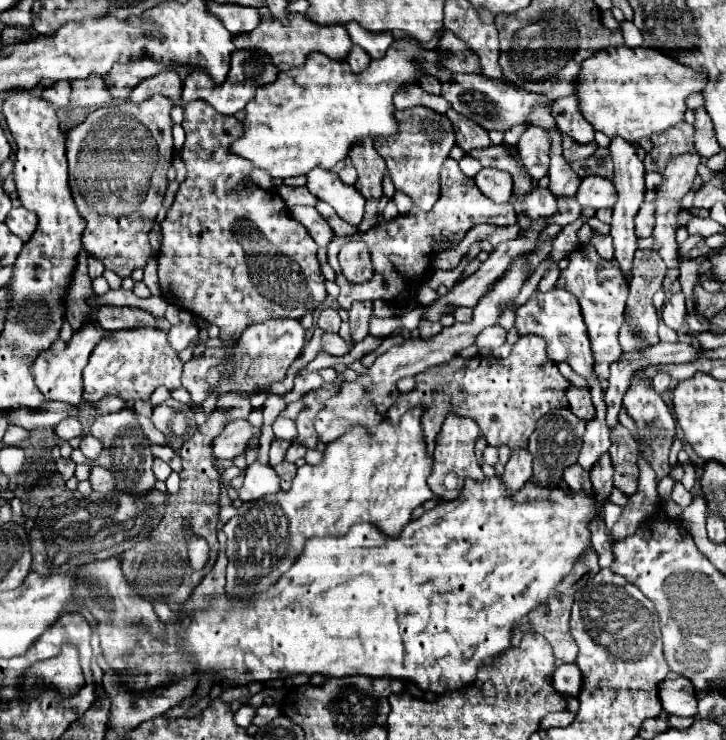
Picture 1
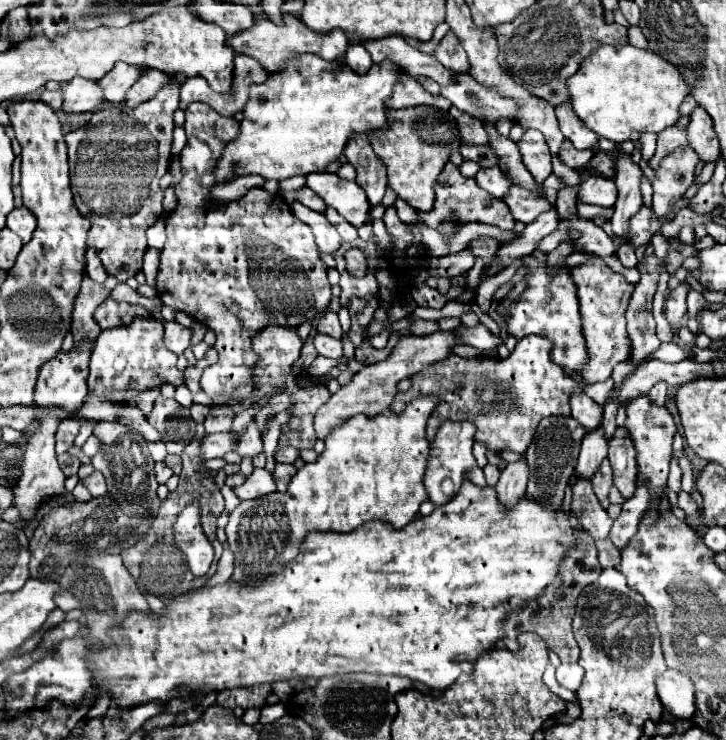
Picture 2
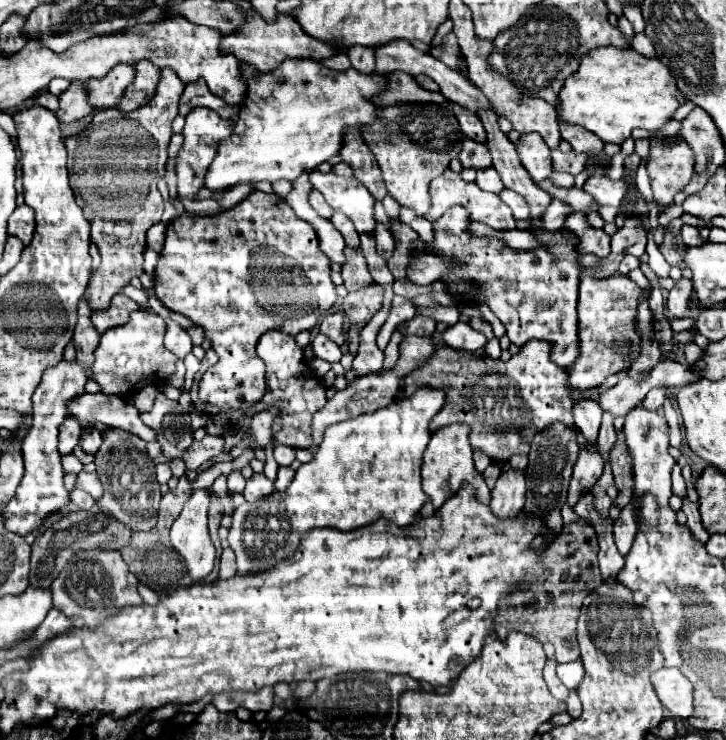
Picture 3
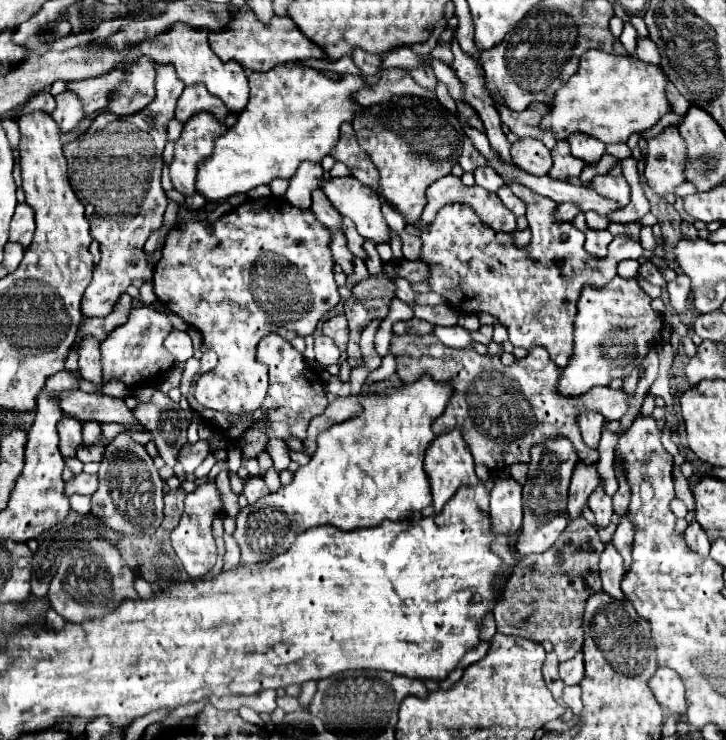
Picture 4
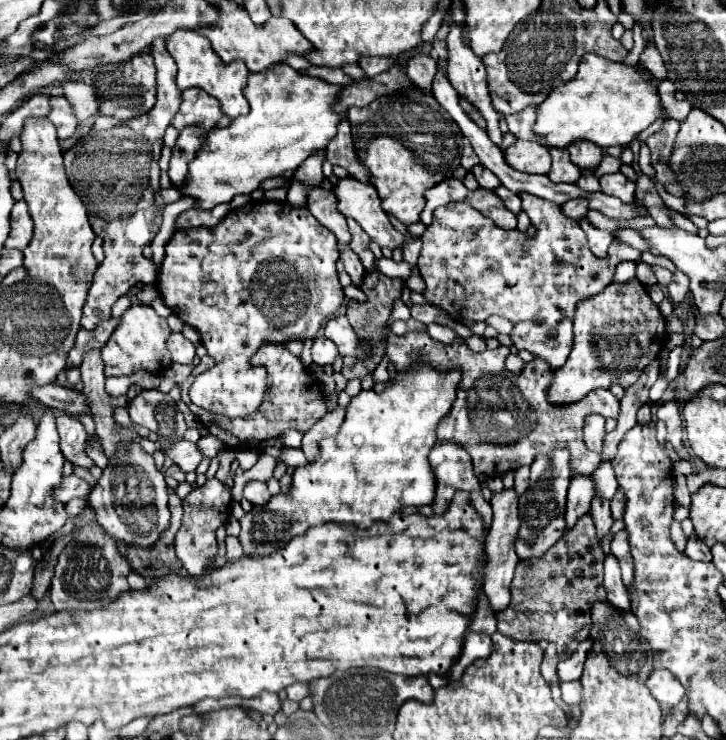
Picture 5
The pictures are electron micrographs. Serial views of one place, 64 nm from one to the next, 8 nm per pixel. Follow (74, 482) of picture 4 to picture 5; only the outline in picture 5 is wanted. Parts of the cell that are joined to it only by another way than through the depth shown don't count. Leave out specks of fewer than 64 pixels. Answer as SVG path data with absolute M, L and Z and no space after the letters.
M72 474L72 476L66 476L66 478L62 480L62 484L60 484L60 488L56 488L54 496L56 496L56 500L60 500L62 504L66 504L66 502L70 502L72 498L78 498L78 496L84 498L84 496L88 496L92 488L94 488L94 486L92 486L90 482L86 482L84 478L78 478L76 474Z

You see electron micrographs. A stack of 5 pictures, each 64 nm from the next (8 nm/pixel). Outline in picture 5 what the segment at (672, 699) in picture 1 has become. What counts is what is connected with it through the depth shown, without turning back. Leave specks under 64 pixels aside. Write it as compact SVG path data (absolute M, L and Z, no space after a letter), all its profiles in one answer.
M654 670L646 680L646 686L652 696L666 708L674 708L684 698L684 686L668 670Z

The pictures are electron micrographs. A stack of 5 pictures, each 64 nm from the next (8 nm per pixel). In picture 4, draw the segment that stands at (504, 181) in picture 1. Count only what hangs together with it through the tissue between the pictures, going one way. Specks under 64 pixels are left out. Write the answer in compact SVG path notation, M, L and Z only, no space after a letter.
M476 168L474 176L476 176L476 184L488 192L496 192L500 186L504 186L504 180L500 180L500 176L492 172L492 168Z

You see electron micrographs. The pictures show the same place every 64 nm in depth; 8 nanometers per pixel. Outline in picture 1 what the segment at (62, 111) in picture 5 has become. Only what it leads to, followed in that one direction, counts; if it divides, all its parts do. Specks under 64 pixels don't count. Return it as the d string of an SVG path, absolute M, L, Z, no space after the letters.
M88 76L88 80L72 80L72 96L70 106L84 108L102 108L112 104L112 94L108 92L108 84L104 84L104 76Z

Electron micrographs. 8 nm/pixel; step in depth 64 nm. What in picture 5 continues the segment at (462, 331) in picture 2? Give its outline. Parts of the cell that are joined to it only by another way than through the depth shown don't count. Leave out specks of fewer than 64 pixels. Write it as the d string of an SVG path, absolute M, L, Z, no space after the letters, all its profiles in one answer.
M428 324L428 334L430 334L434 340L442 342L442 344L452 344L452 342L456 342L456 338L458 338L458 334L456 334L452 328L440 326L440 324Z

